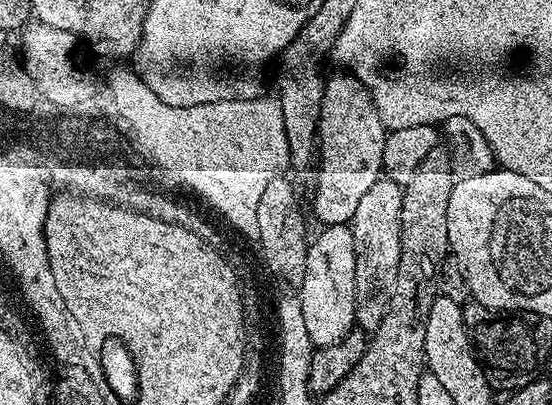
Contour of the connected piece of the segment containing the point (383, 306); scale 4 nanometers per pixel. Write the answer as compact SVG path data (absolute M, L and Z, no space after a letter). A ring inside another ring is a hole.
M381 177L361 197L357 213L349 224L355 238L355 327L374 333L389 313L389 301L397 289L397 268L401 265L401 213L403 187L388 177Z

